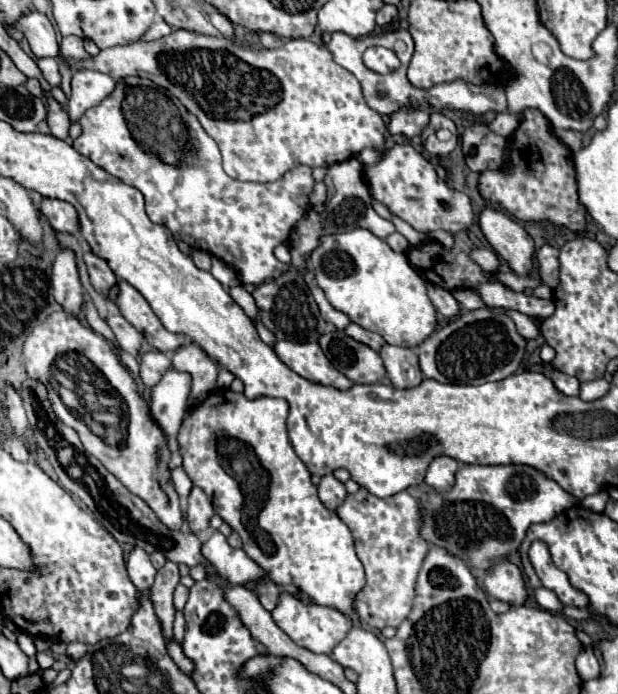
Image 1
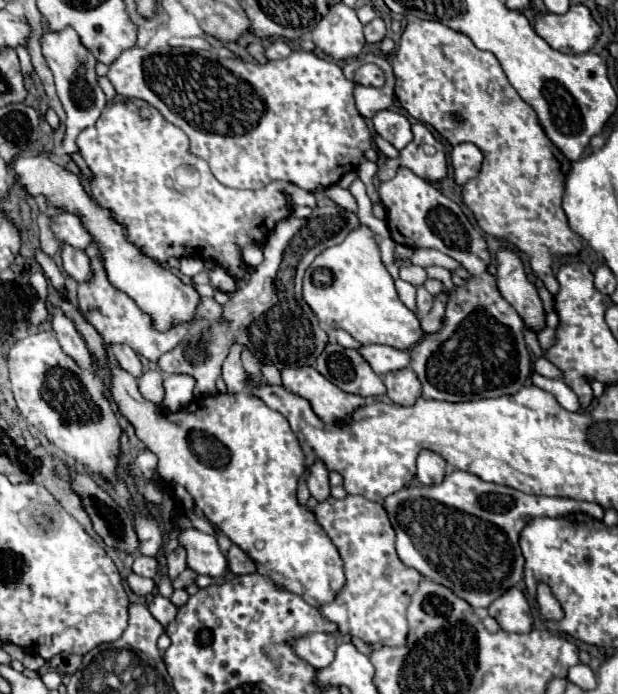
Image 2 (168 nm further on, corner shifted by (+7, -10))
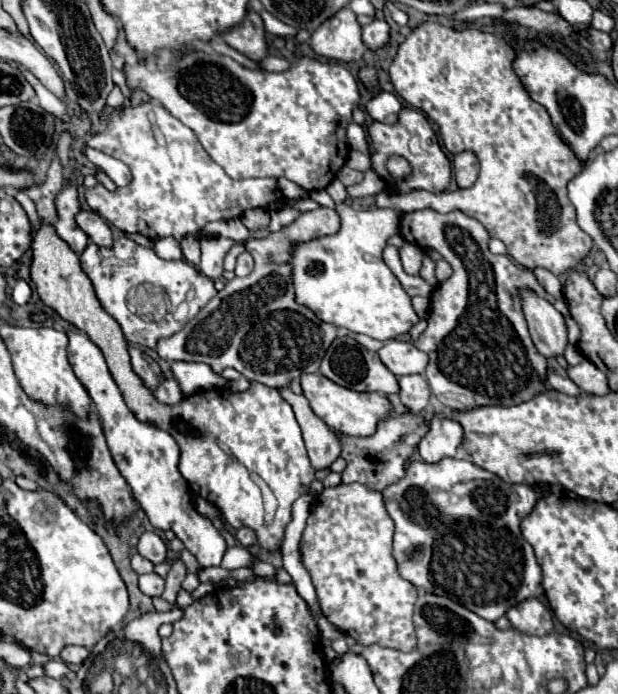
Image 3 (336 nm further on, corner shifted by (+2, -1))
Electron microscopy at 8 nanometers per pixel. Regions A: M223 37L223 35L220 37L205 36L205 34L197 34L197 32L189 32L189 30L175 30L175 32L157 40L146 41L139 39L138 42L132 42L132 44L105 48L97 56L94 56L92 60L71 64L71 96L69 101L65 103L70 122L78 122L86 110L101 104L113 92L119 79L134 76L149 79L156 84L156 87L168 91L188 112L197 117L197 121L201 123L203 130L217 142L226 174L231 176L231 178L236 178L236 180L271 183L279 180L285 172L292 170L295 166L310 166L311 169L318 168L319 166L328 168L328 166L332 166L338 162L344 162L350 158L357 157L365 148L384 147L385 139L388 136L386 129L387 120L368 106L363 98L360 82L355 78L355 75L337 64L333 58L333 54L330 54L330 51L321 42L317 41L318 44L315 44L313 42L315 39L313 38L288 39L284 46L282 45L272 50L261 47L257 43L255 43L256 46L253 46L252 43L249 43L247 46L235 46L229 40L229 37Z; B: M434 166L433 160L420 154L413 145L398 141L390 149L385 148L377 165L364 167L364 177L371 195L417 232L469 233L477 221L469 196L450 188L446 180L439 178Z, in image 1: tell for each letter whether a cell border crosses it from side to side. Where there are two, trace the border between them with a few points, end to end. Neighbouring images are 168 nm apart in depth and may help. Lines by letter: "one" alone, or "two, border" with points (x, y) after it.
A: two, border (72, 69), (96, 69), (107, 73), (116, 82)
B: one

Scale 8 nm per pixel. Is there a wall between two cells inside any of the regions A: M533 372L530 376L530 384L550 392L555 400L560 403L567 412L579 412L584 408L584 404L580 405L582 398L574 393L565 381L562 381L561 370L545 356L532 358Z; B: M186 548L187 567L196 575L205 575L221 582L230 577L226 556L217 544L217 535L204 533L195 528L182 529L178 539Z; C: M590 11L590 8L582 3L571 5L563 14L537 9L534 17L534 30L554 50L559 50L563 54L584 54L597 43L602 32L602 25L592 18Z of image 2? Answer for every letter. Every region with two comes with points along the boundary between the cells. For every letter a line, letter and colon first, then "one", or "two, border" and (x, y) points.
A: two, border (533, 371), (537, 371), (547, 377), (560, 379)
B: one
C: one

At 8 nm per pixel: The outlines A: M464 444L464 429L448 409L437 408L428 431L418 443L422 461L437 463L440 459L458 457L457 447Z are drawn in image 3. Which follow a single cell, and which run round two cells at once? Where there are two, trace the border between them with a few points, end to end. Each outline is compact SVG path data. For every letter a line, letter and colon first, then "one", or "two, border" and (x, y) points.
A: one

